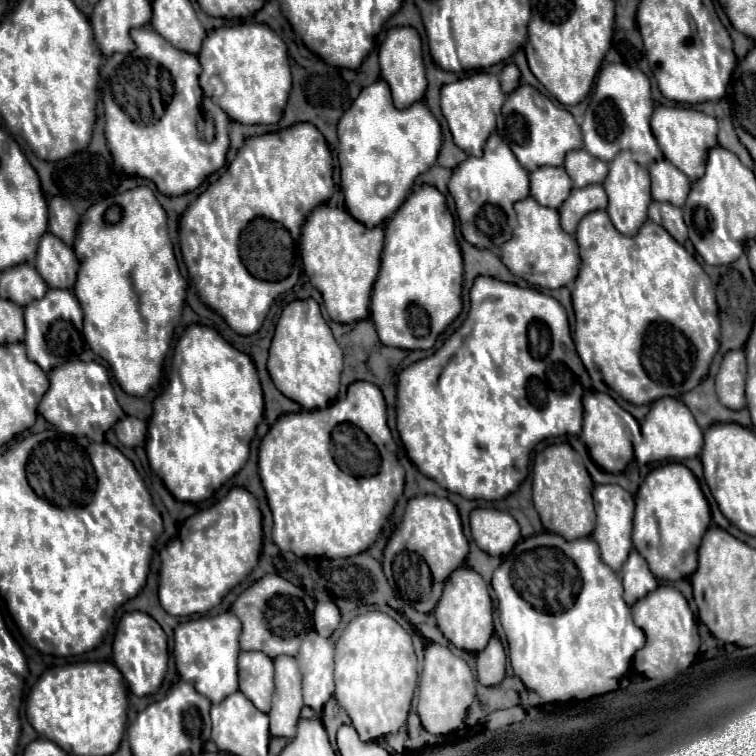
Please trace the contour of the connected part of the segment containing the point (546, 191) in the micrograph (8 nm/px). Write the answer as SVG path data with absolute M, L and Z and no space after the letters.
M562 166L538 168L530 174L530 196L546 208L560 208L572 190L572 180Z

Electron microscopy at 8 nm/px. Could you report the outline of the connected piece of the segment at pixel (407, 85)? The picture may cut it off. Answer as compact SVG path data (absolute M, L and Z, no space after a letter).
M398 26L386 34L380 46L380 76L382 80L388 82L396 108L408 108L410 104L424 98L426 74L424 74L424 62L422 62L422 42L414 28Z

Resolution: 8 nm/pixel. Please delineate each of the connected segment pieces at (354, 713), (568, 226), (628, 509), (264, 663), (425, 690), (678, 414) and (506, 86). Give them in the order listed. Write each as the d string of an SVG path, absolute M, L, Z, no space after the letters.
M370 610L348 622L336 640L336 692L334 698L348 712L362 740L394 734L406 724L418 682L416 654L410 634L388 614Z
M592 184L586 188L574 188L568 200L562 204L560 212L560 224L568 234L574 234L578 220L592 210L606 208L606 192L600 184Z
M598 484L594 486L594 506L596 506L596 528L592 538L600 546L602 560L620 573L626 556L632 548L632 520L634 520L634 498L618 484Z
M240 652L238 656L238 678L240 678L240 690L244 696L262 712L270 710L270 696L274 692L274 664L272 658L268 658L264 652Z
M428 644L418 694L418 716L422 720L422 726L430 734L448 734L456 730L466 718L466 710L474 700L474 692L476 682L472 680L470 666L460 656L452 654L446 646Z
M662 398L652 402L652 408L646 414L640 428L642 428L642 442L650 448L650 462L660 462L670 458L686 460L698 456L702 450L702 430L698 428L688 406L678 398Z
M516 64L504 66L504 70L500 72L500 84L502 84L502 90L506 94L510 94L512 90L516 90L520 86L520 70Z

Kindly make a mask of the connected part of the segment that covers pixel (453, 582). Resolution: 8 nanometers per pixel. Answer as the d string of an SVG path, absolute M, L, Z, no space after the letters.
M468 566L454 570L450 574L450 578L446 580L442 598L438 600L438 606L434 610L438 628L442 630L446 640L450 640L456 648L462 648L468 652L480 652L482 648L486 648L486 644L494 632L492 614L494 614L492 598L488 594L488 586L486 586L484 578Z

